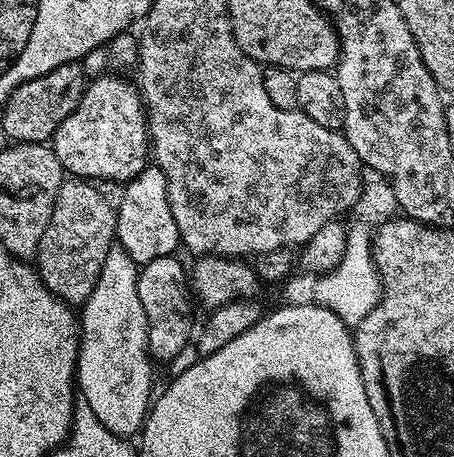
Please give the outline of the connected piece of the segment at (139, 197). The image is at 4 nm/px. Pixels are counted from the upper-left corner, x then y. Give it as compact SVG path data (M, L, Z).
M145 166L136 177L127 181L123 188L124 193L120 196L120 208L118 204L118 207L115 209L116 240L130 254L130 258L137 266L143 266L156 258L173 255L177 251L175 248L178 248L180 244L180 235L178 234L178 226L174 222L174 214L170 210L166 174L162 174L162 170L158 167Z

